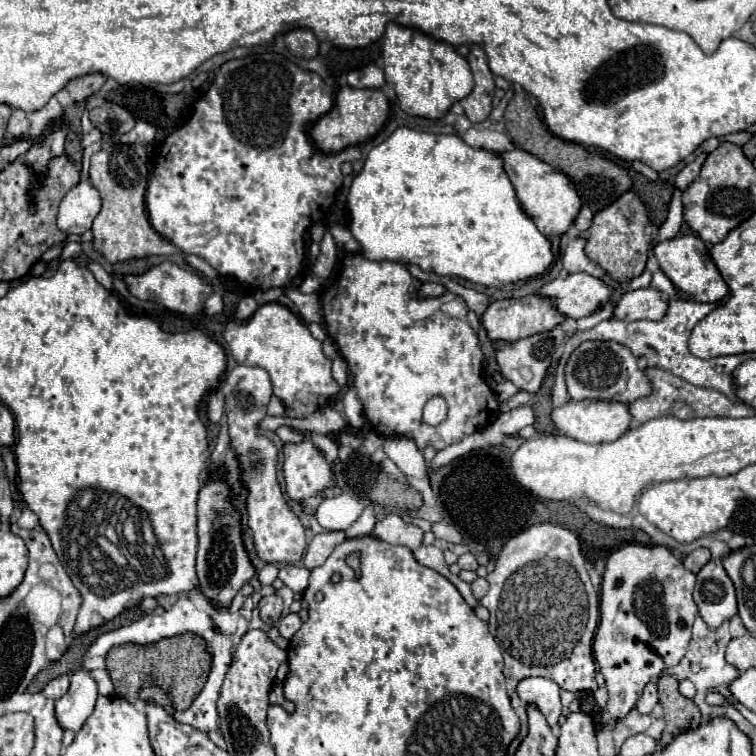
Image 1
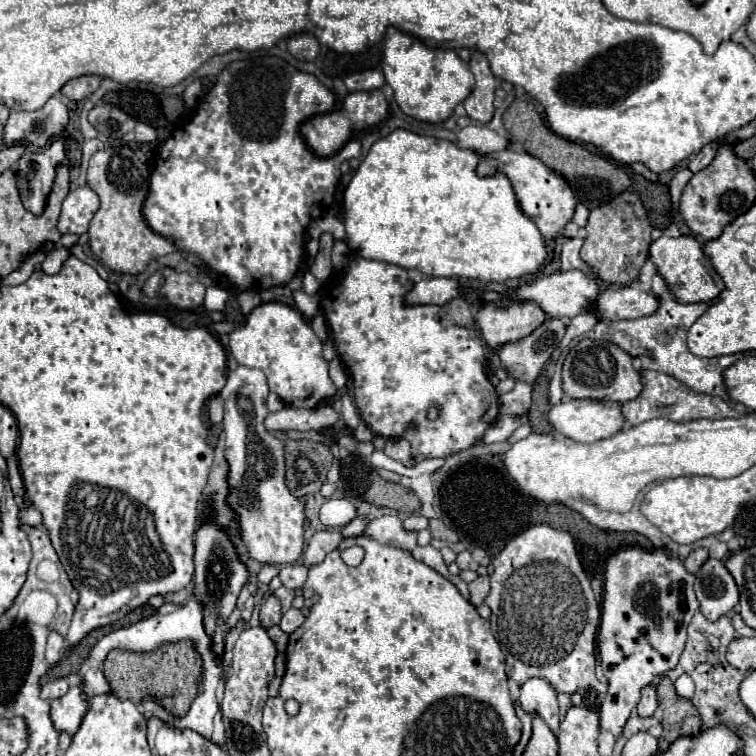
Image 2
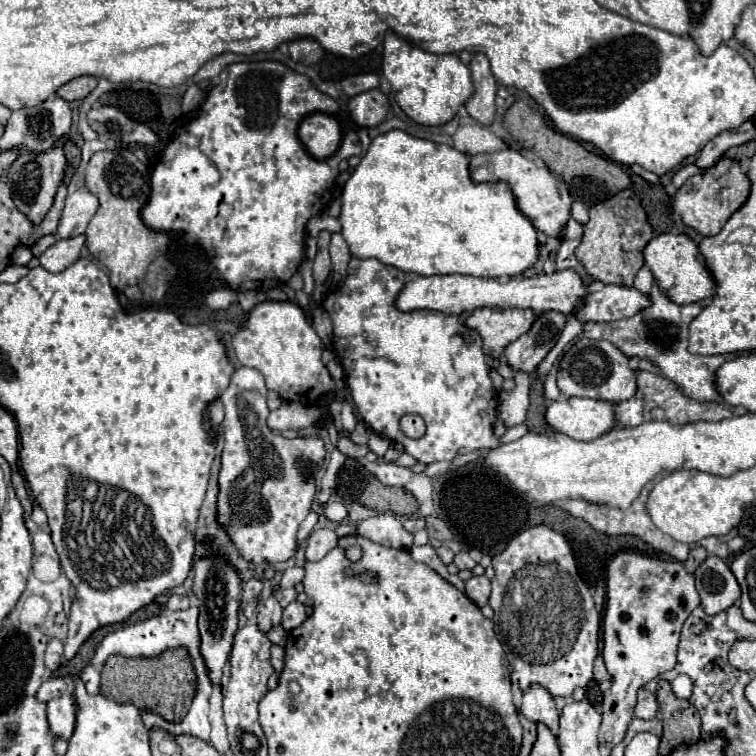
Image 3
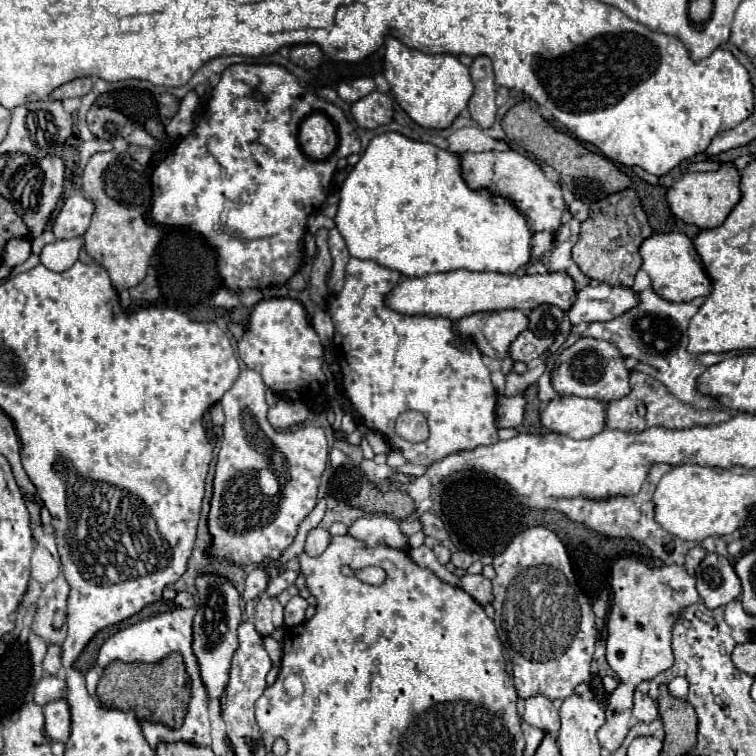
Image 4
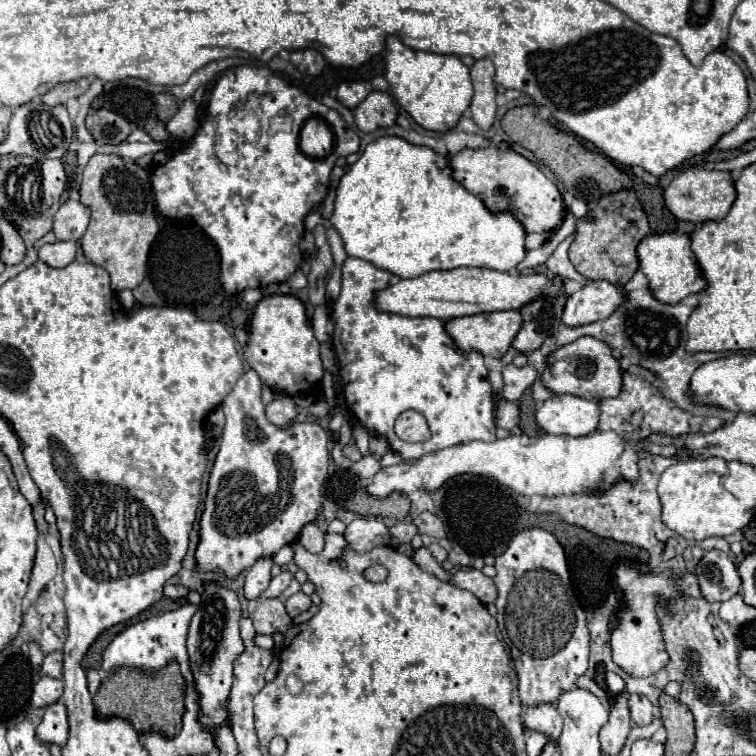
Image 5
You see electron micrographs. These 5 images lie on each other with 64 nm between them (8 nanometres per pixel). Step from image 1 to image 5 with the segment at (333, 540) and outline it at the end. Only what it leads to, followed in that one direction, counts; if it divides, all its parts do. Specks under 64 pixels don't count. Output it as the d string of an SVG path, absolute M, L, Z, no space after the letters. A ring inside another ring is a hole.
M310 522L310 524L306 524L306 526L300 530L298 540L300 540L300 544L302 544L308 552L318 554L320 550L324 550L324 536L326 536L326 534L324 534L314 522Z

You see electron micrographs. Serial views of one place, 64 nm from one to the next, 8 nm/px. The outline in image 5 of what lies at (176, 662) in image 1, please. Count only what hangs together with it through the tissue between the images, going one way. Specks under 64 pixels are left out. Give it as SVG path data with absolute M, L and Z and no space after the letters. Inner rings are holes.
M176 662L164 668L164 674L152 674L138 668L118 668L108 682L100 686L94 696L94 708L98 718L124 718L138 734L160 732L166 738L174 738L182 726L184 714L184 678Z

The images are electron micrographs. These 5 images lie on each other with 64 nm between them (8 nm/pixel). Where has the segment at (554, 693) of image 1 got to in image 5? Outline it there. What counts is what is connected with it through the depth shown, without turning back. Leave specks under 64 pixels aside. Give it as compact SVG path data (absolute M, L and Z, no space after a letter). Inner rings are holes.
M540 704L540 706L526 708L524 726L528 730L542 732L550 740L558 740L558 736L562 732L562 718L552 704Z

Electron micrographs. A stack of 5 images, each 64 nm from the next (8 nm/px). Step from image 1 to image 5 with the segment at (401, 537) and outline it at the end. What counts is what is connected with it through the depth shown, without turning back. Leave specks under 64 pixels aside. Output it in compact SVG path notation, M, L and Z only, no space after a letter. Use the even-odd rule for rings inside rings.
M356 518L346 526L344 538L348 542L348 548L352 548L358 554L370 552L376 546L386 546L390 540L388 526L382 518Z

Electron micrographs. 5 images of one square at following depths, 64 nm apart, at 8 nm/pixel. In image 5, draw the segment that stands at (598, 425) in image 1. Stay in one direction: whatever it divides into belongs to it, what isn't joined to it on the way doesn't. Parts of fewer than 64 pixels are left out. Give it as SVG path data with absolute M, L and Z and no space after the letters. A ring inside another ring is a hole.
M552 394L538 410L536 424L548 434L586 436L598 426L600 408L596 400L572 394Z

